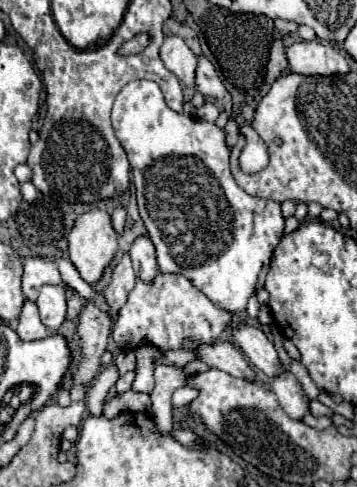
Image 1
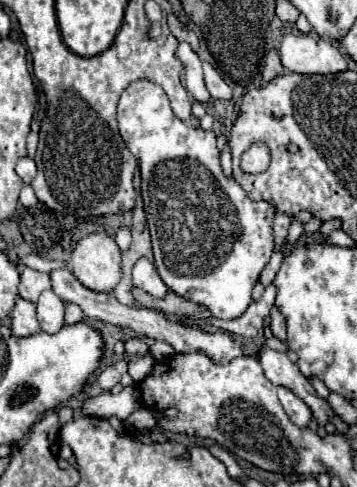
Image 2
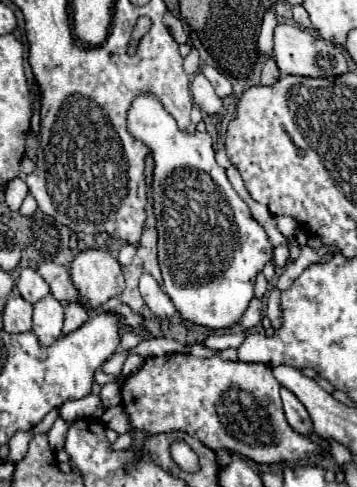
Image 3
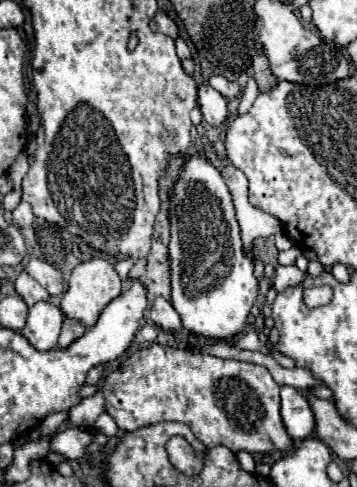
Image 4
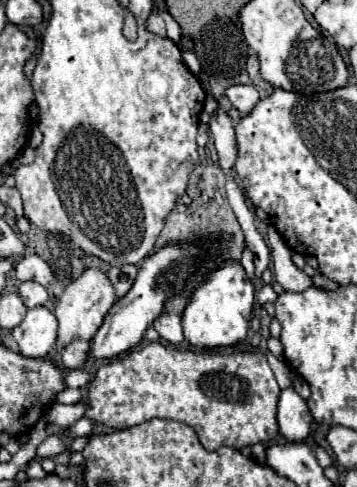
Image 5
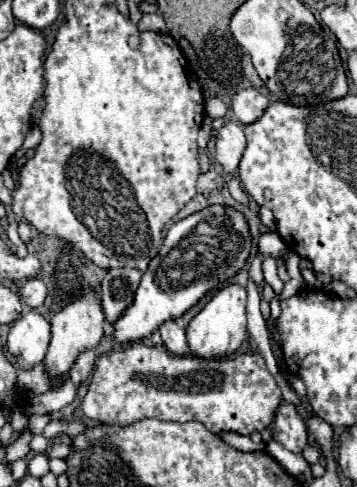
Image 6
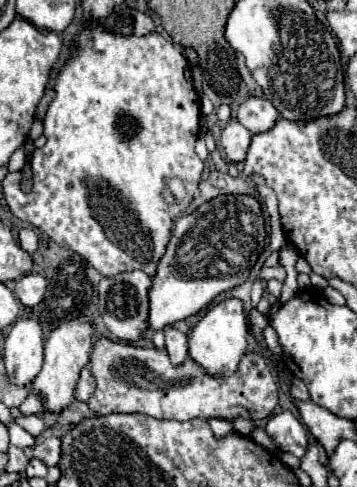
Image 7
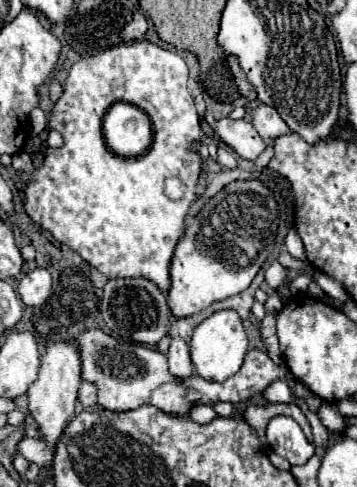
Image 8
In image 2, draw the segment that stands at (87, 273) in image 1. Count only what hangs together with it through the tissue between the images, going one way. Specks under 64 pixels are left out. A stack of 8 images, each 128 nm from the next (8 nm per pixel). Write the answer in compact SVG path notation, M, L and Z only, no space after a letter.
M108 234L84 236L68 262L72 274L94 292L110 292L120 282L120 250Z

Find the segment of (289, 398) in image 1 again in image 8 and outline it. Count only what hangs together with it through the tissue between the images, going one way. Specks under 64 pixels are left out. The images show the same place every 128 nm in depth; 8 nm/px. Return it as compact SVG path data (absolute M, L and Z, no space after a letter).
M290 416L272 418L266 438L270 448L290 464L306 464L314 456L314 444L308 442L300 424Z

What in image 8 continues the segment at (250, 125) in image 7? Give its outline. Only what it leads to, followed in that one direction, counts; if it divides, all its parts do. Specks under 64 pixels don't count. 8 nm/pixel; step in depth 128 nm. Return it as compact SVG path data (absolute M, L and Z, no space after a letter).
M258 104L252 110L252 124L264 140L274 140L290 132L288 124L278 116L278 112L268 104Z

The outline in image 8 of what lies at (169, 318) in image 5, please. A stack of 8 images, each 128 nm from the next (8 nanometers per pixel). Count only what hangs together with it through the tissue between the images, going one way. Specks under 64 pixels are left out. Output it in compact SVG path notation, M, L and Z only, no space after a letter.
M172 338L170 350L168 350L168 364L170 364L170 374L178 380L188 380L194 376L194 366L190 362L190 352L188 344L182 338Z

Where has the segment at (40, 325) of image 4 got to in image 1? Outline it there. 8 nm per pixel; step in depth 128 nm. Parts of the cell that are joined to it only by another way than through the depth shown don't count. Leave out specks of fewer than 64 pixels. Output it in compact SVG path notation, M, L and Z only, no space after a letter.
M62 284L44 286L40 290L36 306L40 310L42 324L50 332L56 332L60 328L60 324L66 320L66 290L64 290L64 286Z

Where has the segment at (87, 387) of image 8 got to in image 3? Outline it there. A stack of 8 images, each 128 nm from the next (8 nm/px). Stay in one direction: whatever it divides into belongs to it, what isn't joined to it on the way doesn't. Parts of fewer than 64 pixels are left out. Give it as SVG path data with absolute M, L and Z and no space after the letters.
M70 302L66 308L64 308L64 328L62 332L64 334L70 334L74 330L78 330L86 320L90 318L90 314L76 302Z

